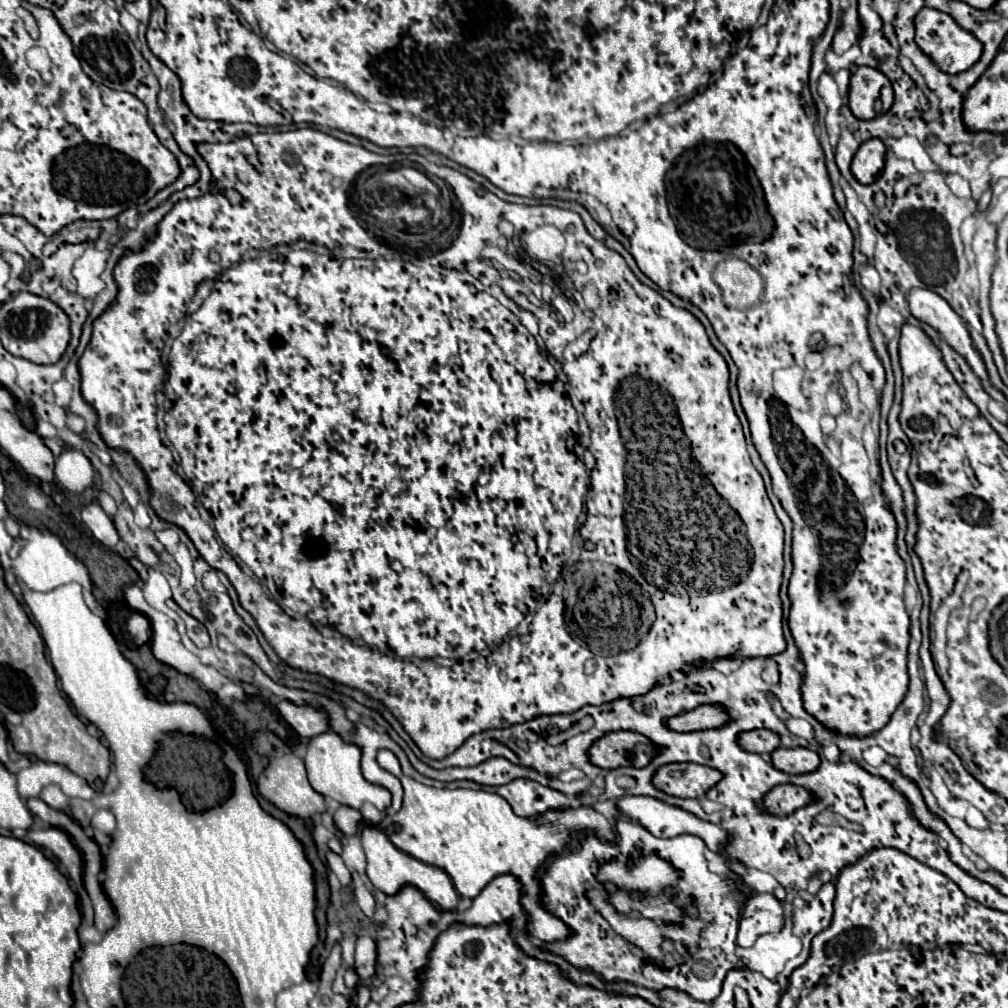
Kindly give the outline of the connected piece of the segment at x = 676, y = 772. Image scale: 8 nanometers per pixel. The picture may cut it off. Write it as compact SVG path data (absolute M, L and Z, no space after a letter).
M671 764L655 774L655 786L677 798L701 798L711 790L723 774L701 764Z

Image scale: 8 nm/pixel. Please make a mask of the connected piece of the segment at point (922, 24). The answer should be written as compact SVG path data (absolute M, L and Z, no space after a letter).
M924 7L915 16L915 44L947 74L959 74L969 70L983 54L983 44L967 30L963 30L953 18L941 11Z

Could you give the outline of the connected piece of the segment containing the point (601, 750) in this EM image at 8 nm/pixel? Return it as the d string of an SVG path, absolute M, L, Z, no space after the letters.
M637 732L605 734L589 750L591 762L603 770L621 768L621 766L643 768L657 754L659 754L659 748L647 736L637 734Z

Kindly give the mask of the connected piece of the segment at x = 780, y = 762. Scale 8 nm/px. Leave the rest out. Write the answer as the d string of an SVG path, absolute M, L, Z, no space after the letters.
M777 748L771 754L771 762L787 774L807 774L819 768L821 758L813 748Z

